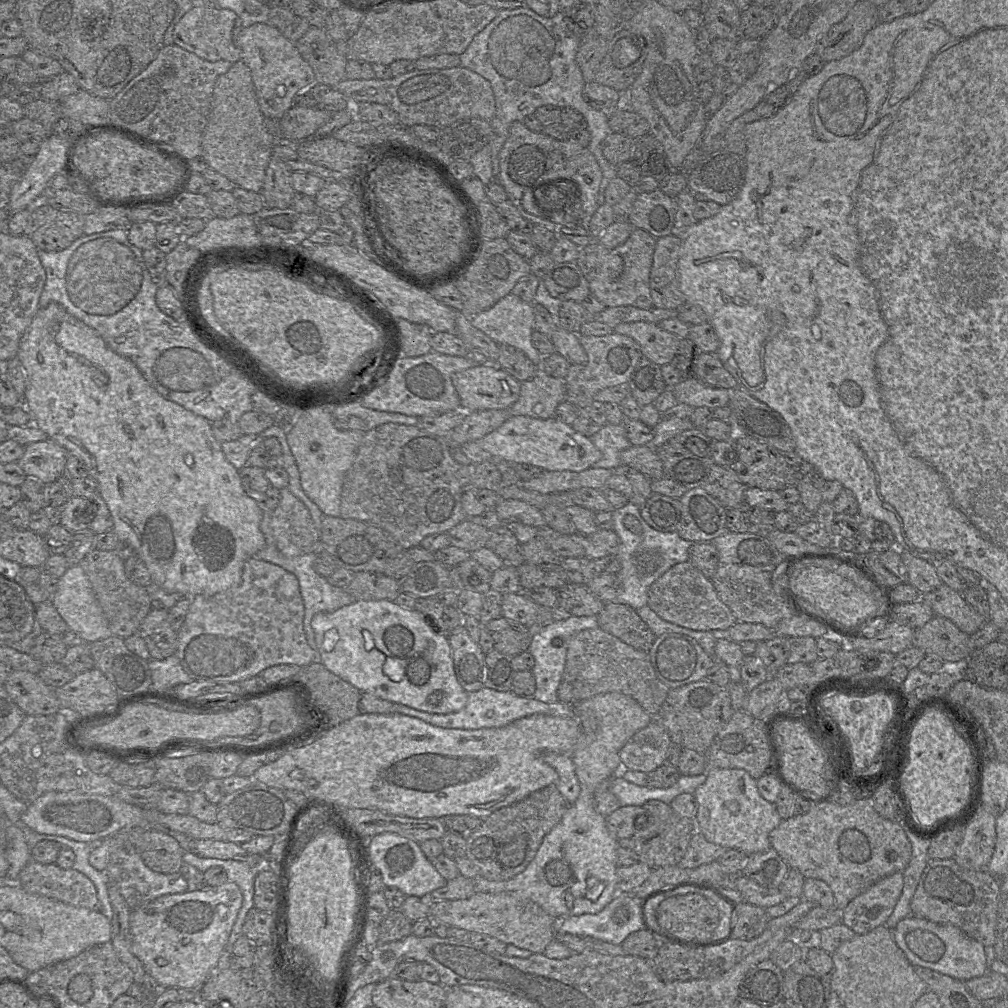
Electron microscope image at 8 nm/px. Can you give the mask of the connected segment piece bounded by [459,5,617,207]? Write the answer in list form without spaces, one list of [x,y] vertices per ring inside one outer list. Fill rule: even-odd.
[[[526,5],[514,9],[498,10],[496,17],[474,36],[466,50],[459,55],[460,66],[484,77],[490,82],[493,89],[495,114],[489,121],[494,131],[494,139],[489,143],[493,176],[500,176],[498,155],[508,137],[509,129],[513,122],[523,122],[525,117],[534,114],[542,106],[572,108],[585,118],[586,129],[590,133],[588,149],[595,156],[602,171],[602,181],[598,190],[599,207],[605,203],[605,190],[608,184],[613,178],[617,177],[617,167],[612,166],[601,151],[602,141],[612,132],[609,127],[609,112],[596,110],[583,99],[585,81],[576,62],[576,54],[580,43],[581,40],[569,29],[565,22],[565,15],[560,11],[552,17],[543,17]]]

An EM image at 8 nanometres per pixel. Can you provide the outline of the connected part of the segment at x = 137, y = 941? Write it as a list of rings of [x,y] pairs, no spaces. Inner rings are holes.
[[[229,881],[214,888],[158,897],[130,911],[131,952],[142,962],[160,989],[199,989],[208,977],[220,968],[222,955],[242,901],[241,890]]]

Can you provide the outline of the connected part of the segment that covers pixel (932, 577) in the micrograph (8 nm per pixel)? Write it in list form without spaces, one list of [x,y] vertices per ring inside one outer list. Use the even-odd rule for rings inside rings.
[[[901,552],[901,557],[908,572],[908,582],[921,594],[931,592],[943,584],[934,564],[930,561],[909,552]]]

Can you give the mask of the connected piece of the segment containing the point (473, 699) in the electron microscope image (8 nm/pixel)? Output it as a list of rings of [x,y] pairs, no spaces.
[[[487,687],[468,693],[466,705],[459,711],[449,714],[433,714],[419,711],[403,704],[394,703],[394,713],[418,718],[433,726],[454,729],[497,728],[533,714],[549,714],[558,712],[557,706],[541,702],[534,697],[521,697],[512,691],[500,692]]]

